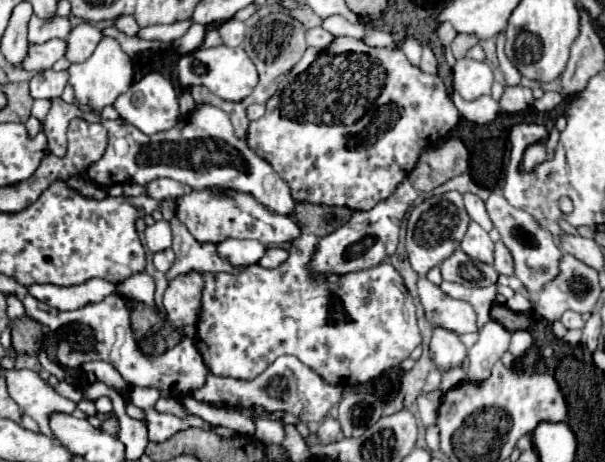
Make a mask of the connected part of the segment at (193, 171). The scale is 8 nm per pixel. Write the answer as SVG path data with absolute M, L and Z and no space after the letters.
M62 98L52 100L52 108L44 120L44 134L48 138L48 152L62 158L66 154L66 130L72 118L84 118L86 122L100 122L108 130L108 146L104 156L94 162L88 170L88 180L98 184L100 188L110 188L112 184L124 184L126 178L136 184L148 184L156 178L168 176L174 178L192 190L202 190L210 186L232 188L252 194L258 202L268 206L278 214L292 214L294 200L290 196L288 184L272 170L270 162L260 158L242 138L236 138L232 130L232 122L224 110L212 104L198 104L196 110L184 116L172 130L158 132L152 136L142 134L124 118L102 120L98 114L84 114L76 108L76 104L68 104Z

